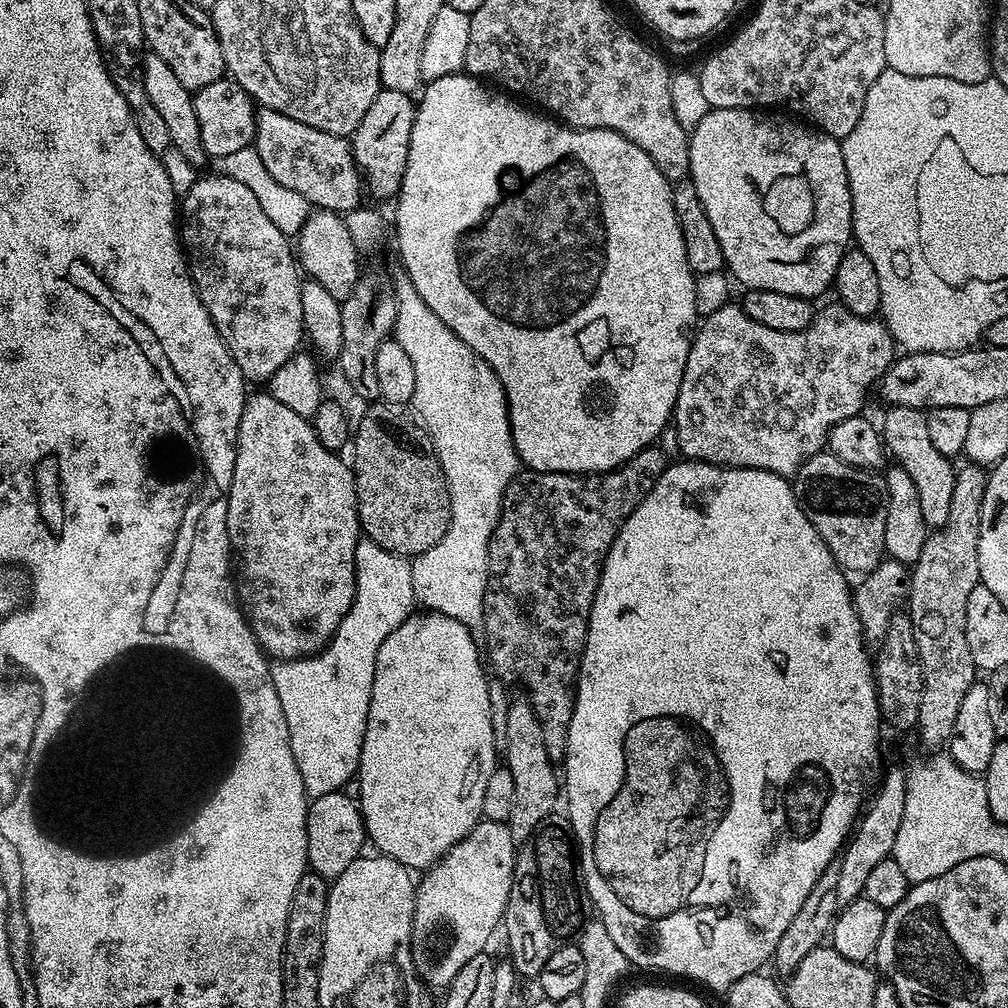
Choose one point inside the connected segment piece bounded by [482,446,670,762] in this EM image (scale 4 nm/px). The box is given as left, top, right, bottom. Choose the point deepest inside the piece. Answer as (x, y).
(544, 559)

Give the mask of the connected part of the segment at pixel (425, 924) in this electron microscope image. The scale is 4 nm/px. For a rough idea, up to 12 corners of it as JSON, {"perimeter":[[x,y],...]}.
{"perimeter":[[481,819],[423,873],[412,961],[429,989],[501,927],[518,845]]}

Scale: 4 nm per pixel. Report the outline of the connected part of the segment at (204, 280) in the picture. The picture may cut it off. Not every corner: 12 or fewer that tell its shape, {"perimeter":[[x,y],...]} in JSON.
{"perimeter":[[250,186],[183,193],[194,286],[248,382],[298,350],[298,264]]}

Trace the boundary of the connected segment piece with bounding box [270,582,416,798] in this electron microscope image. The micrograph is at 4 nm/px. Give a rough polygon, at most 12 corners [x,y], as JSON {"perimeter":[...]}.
{"perimeter":[[414,582],[360,584],[314,656],[271,665],[309,797],[359,773],[378,650]]}

